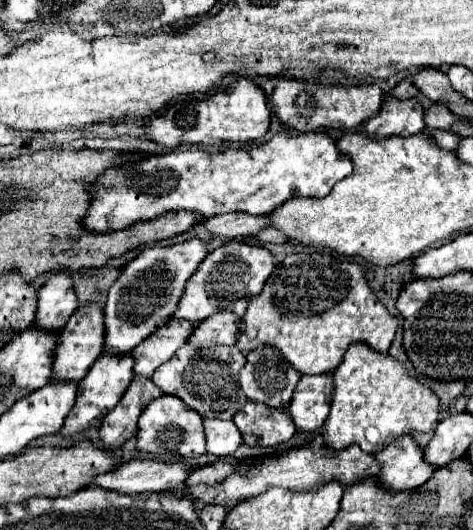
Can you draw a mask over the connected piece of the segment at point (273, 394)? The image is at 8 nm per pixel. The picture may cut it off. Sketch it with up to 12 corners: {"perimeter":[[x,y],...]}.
{"perimeter":[[254,349],[240,371],[250,401],[288,407],[302,375],[276,349]]}

